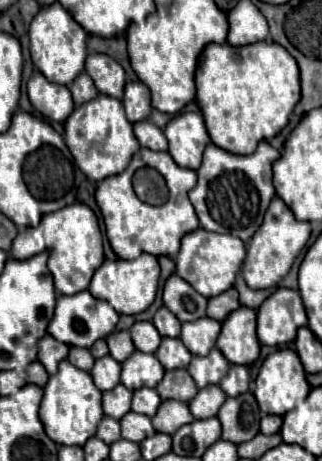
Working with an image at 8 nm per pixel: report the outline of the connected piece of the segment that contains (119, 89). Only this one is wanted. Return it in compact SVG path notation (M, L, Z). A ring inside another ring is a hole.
M91 53L85 61L85 71L91 75L95 87L101 93L121 99L125 87L125 71L113 57L103 53Z

